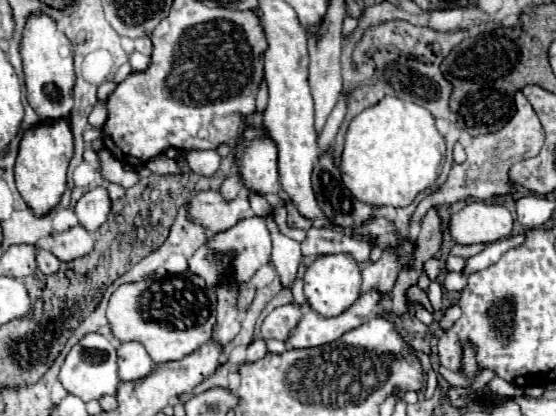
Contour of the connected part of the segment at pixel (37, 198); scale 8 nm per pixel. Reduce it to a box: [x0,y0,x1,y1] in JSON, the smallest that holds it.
[16,118,74,216]

